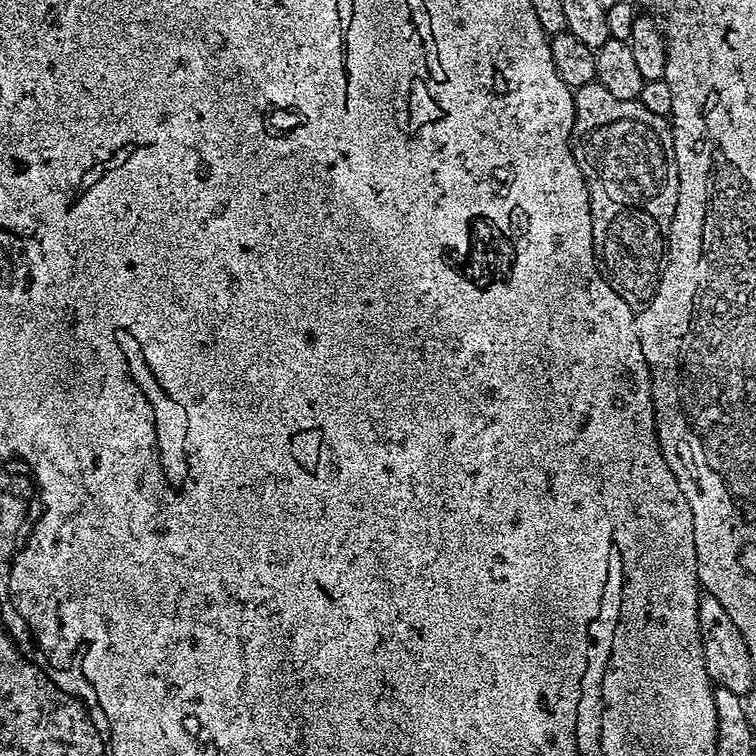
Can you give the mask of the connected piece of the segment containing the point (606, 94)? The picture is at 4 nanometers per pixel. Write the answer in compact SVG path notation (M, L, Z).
M590 83L574 92L574 126L570 141L574 162L582 170L592 211L596 264L604 281L634 310L651 302L668 259L668 231L678 206L678 162L674 158L671 123L646 110L639 100L614 98L606 86Z

